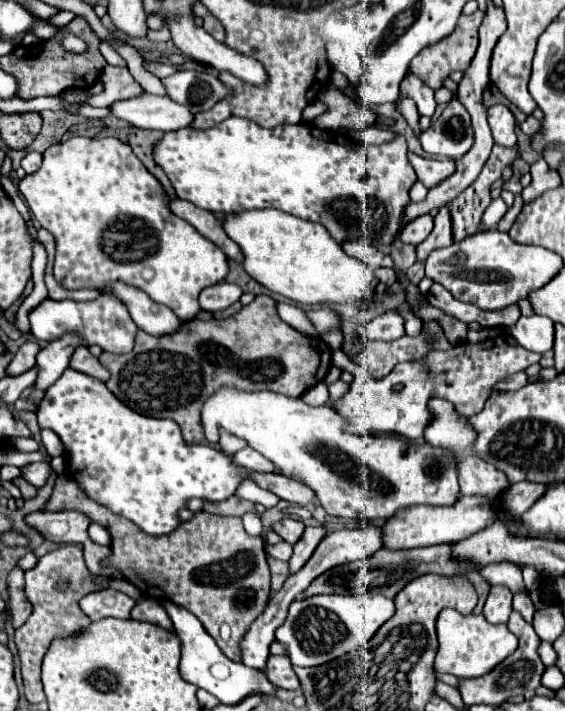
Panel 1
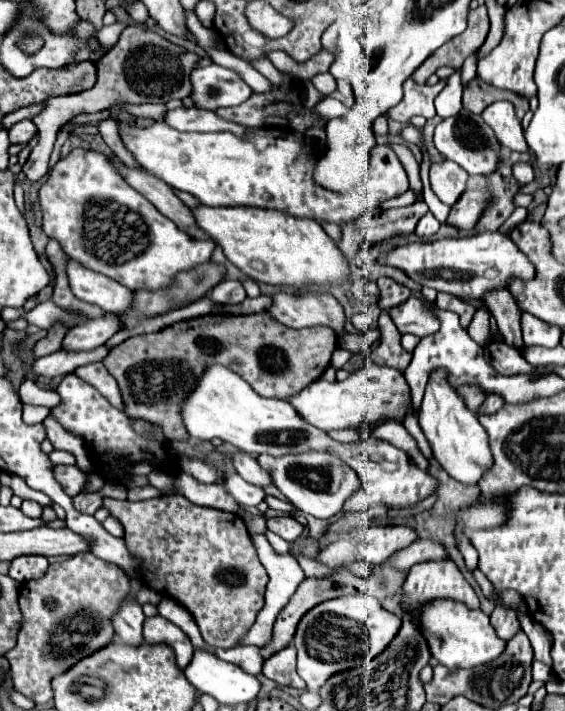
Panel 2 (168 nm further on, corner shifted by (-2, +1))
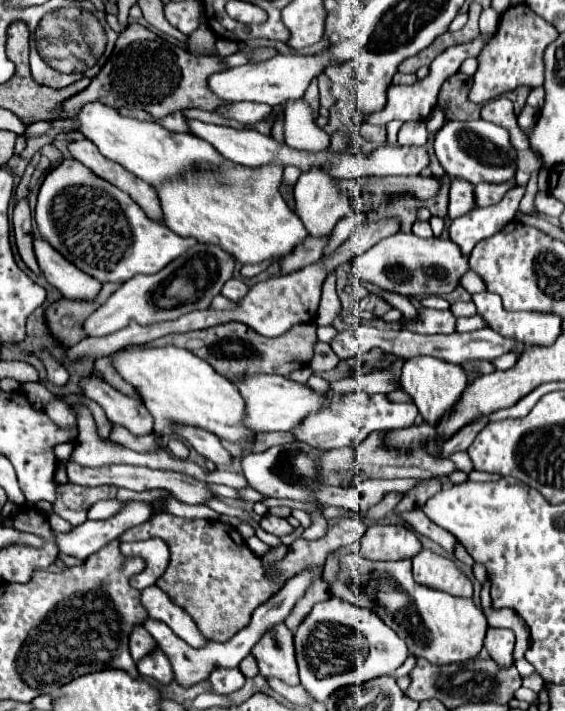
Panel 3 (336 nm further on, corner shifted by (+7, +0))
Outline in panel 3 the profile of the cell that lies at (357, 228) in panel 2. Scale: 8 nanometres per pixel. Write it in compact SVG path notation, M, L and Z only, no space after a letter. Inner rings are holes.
M330 235L318 239L318 237L308 237L306 243L298 245L298 249L294 249L294 253L290 253L286 259L282 259L282 271L284 273L292 273L298 269L304 269L308 265L314 265L322 259L324 255L324 247L328 243Z

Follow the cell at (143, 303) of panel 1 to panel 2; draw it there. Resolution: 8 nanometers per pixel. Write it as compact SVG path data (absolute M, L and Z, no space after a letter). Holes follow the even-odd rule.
M67 260L67 278L73 294L89 304L97 304L103 312L125 312L133 302L133 292L123 284Z

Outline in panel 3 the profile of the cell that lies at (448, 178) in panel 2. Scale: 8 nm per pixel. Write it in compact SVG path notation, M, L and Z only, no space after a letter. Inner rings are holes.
M454 177L450 183L450 193L448 193L448 217L456 219L460 215L466 215L468 211L474 209L474 185L466 183L464 179Z

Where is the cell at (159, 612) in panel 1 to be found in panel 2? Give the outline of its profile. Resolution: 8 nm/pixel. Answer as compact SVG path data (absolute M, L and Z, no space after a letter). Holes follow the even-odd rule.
M153 616L145 620L143 626L143 636L145 642L155 646L155 644L167 644L173 648L175 652L175 662L177 666L187 668L187 664L191 662L191 654L193 654L193 646L189 642L189 638L183 634L183 630L179 630L175 624L167 622L161 616Z

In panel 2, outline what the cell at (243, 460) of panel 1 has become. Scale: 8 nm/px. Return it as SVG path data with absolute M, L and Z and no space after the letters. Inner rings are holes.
M307 452L307 454L285 454L285 456L271 456L263 454L257 458L259 466L267 470L273 478L277 490L293 502L301 512L311 514L315 518L329 520L341 512L345 500L359 488L357 474L337 456L327 452Z

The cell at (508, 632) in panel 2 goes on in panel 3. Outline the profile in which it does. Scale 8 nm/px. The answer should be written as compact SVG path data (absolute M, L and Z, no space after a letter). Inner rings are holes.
M488 627L484 647L488 649L490 657L500 665L508 667L514 663L512 659L512 649L514 649L514 633L510 629L500 629L500 627Z

